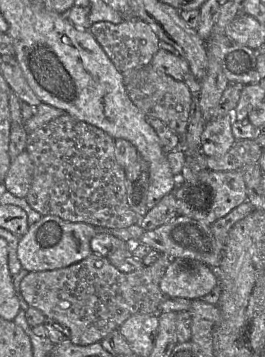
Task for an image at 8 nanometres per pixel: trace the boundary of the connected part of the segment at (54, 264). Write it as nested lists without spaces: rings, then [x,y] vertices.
[[[42,216],[31,224],[25,235],[20,237],[17,254],[23,269],[28,272],[38,272],[60,269],[75,264],[92,253],[91,239],[98,233],[109,233],[128,244],[139,243],[139,238],[145,230],[139,224],[132,224],[125,228],[111,229],[83,222],[65,221],[58,216]]]

